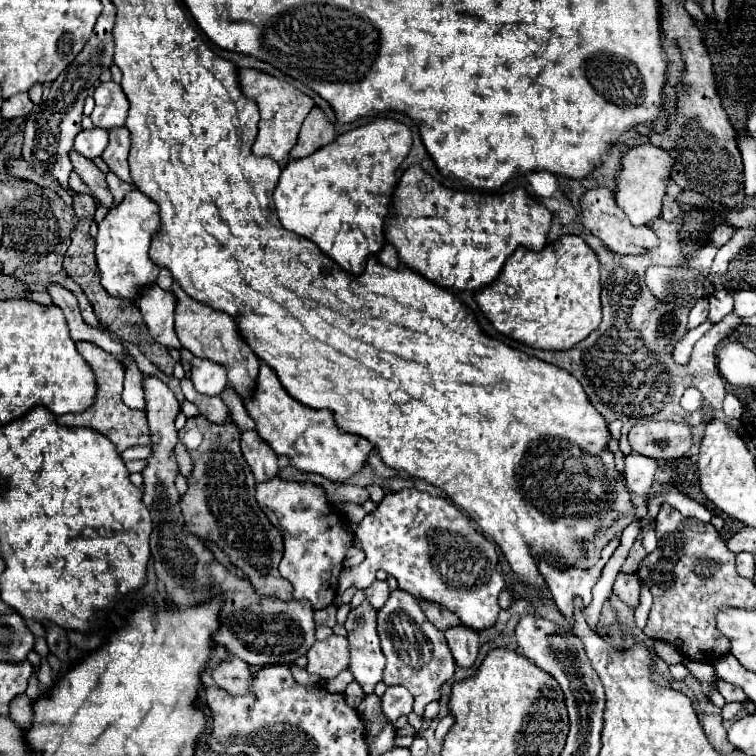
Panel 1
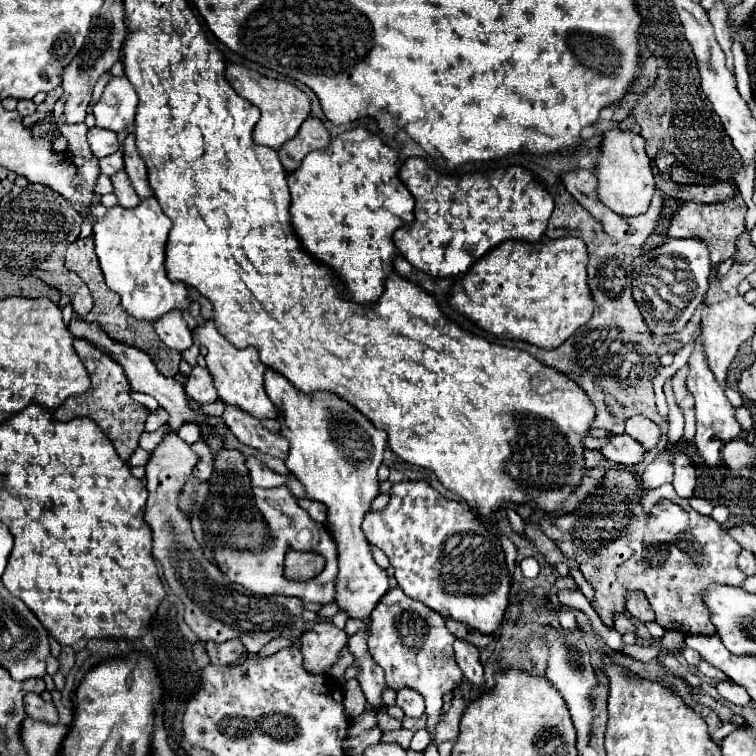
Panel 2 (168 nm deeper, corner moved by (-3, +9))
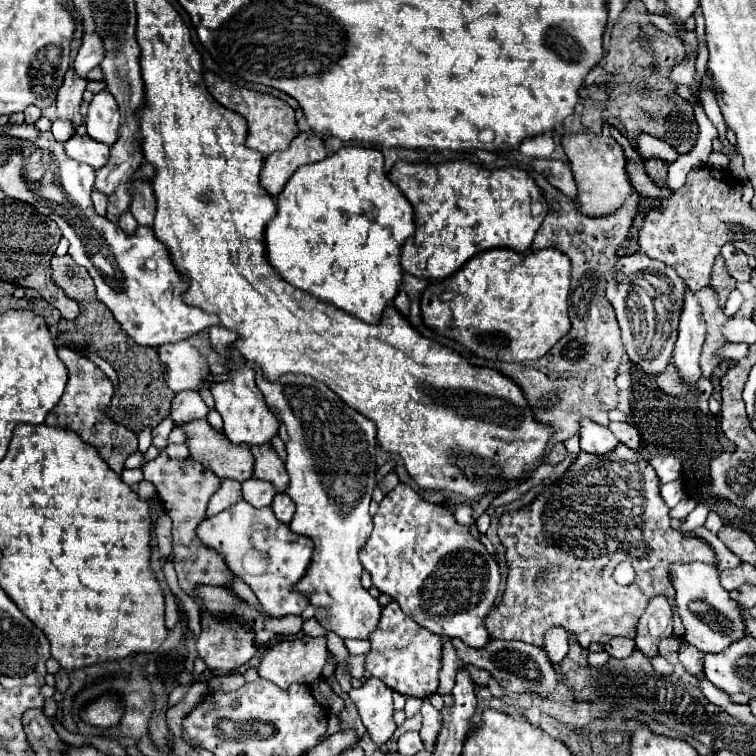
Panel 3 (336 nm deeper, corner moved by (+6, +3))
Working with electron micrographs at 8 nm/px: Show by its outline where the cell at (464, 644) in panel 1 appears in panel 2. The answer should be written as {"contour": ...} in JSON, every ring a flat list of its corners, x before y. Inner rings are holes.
{"contour":[[462,639,454,641,454,651,456,651,456,661,464,673,464,677,468,681,472,681,474,685,480,685,482,679,482,663,480,663,480,653,478,649]]}

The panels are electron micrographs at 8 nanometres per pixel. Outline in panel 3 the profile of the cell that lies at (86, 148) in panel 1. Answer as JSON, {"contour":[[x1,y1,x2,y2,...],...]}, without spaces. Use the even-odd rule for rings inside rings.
{"contour":[[75,135,63,145,71,159,79,163,87,163,93,169,101,169,109,159,109,147,105,143,97,143,89,135]]}

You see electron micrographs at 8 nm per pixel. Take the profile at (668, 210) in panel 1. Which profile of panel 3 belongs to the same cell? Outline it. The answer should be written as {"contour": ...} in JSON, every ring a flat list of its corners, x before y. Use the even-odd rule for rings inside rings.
{"contour":[[641,133,641,135,637,137,637,151,639,151,645,159,649,159,649,157,659,157,659,159,663,159,663,161,667,161,667,163,673,163,673,161,679,157,679,153,677,153,671,145,667,145,665,141,661,141,661,139,657,139,657,137,651,137,651,135,647,135,647,133]]}

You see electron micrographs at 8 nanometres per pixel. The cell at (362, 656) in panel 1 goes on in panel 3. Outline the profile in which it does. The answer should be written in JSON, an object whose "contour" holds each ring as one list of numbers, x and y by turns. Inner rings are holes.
{"contour":[[373,677,367,679,367,683,361,685,359,689,349,691,349,697,357,705,369,737,377,745,387,743,389,737,393,735,393,731,397,729,397,725,393,721,395,709,393,709,391,693,393,691,389,691,389,687,385,687,385,683,381,683,379,679,373,679]]}

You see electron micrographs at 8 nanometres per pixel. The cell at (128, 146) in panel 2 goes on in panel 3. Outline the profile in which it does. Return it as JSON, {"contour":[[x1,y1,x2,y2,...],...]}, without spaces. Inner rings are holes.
{"contour":[[137,181,133,185,133,207,131,207,133,217,137,219,139,225,153,227,153,217,155,217,155,193,153,187,147,183]]}

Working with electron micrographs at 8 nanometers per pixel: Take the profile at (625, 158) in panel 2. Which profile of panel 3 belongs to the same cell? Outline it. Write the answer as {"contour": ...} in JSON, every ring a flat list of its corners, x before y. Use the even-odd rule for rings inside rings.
{"contour":[[567,133,561,137,561,145,565,147,565,155,577,183,575,205,581,213,591,217,605,215,609,211,615,211,615,207,621,207,625,199,633,193,633,185,625,171,623,149,611,135]]}

